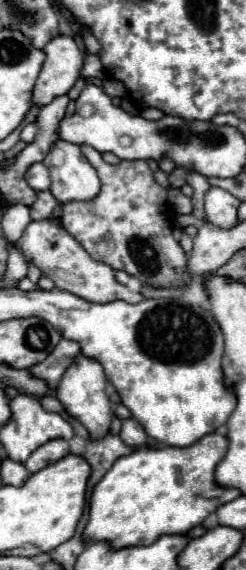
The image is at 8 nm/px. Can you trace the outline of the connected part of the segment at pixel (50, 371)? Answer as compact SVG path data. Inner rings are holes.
M60 339L60 343L54 347L54 351L48 355L48 359L44 359L38 365L32 365L28 371L36 379L42 379L50 389L56 389L64 371L72 365L72 361L78 355L80 355L80 345L76 341Z

